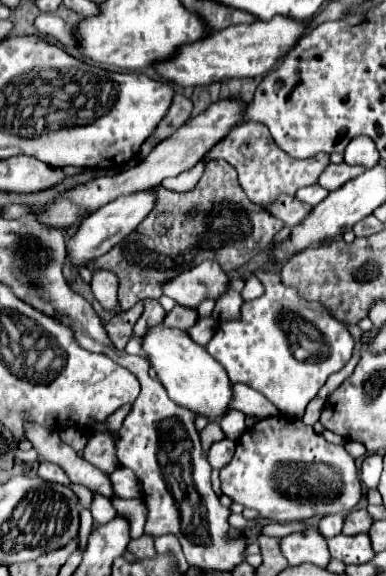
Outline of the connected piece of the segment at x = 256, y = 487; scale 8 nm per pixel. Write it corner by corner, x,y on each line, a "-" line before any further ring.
271,416
247,428
237,440
233,460
221,468
221,490
233,502
255,508
275,522
311,520
327,514
347,516
361,500
355,460
343,446
327,442
311,426
285,416

